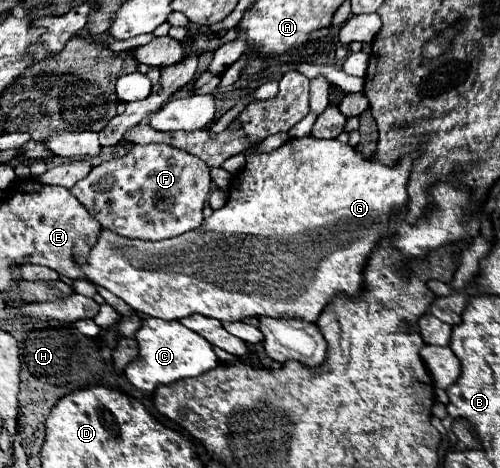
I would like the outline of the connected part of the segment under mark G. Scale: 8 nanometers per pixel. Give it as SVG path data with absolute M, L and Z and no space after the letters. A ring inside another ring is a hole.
M302 137L302 139L290 139L286 141L282 147L270 151L270 153L256 153L252 155L252 149L256 145L250 145L248 149L244 149L246 155L246 167L234 177L232 187L230 187L230 197L226 201L226 205L218 211L214 211L208 219L204 219L204 223L186 233L184 235L184 247L180 249L180 237L176 239L166 239L166 241L138 241L138 239L124 239L108 229L100 229L98 233L98 241L92 247L92 253L88 253L88 257L76 257L76 263L82 265L82 273L84 277L94 283L100 285L108 291L112 291L116 297L120 297L122 301L126 301L136 313L148 315L148 317L156 317L156 319L164 319L164 321L178 321L190 315L204 315L204 317L212 317L218 321L242 321L246 317L300 317L302 321L316 321L320 311L324 309L324 305L340 291L340 293L348 293L352 297L358 297L362 287L364 287L364 277L362 277L362 269L366 259L370 257L374 245L378 243L378 239L382 237L384 231L388 231L390 227L390 215L392 211L404 211L408 205L408 193L406 193L406 183L408 183L408 173L412 169L412 161L418 157L418 153L410 153L406 157L400 159L400 163L396 167L386 167L380 165L378 161L370 161L364 159L358 151L352 151L348 143L340 143L338 139L314 139L314 137ZM206 233L220 233L224 239L200 239L200 235ZM266 245L266 251L274 251L278 253L278 257L274 259L274 263L260 263L262 259L262 249Z

